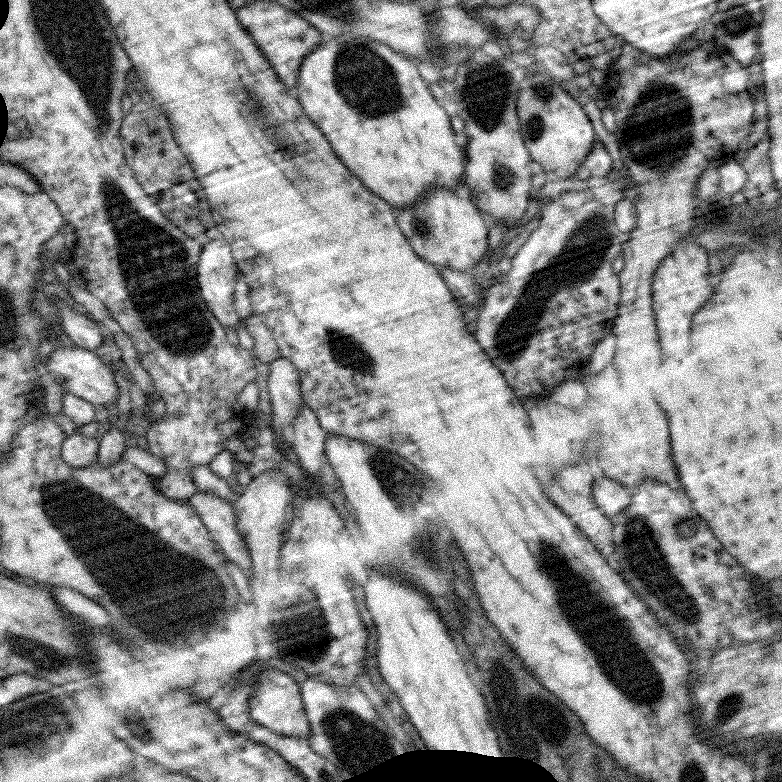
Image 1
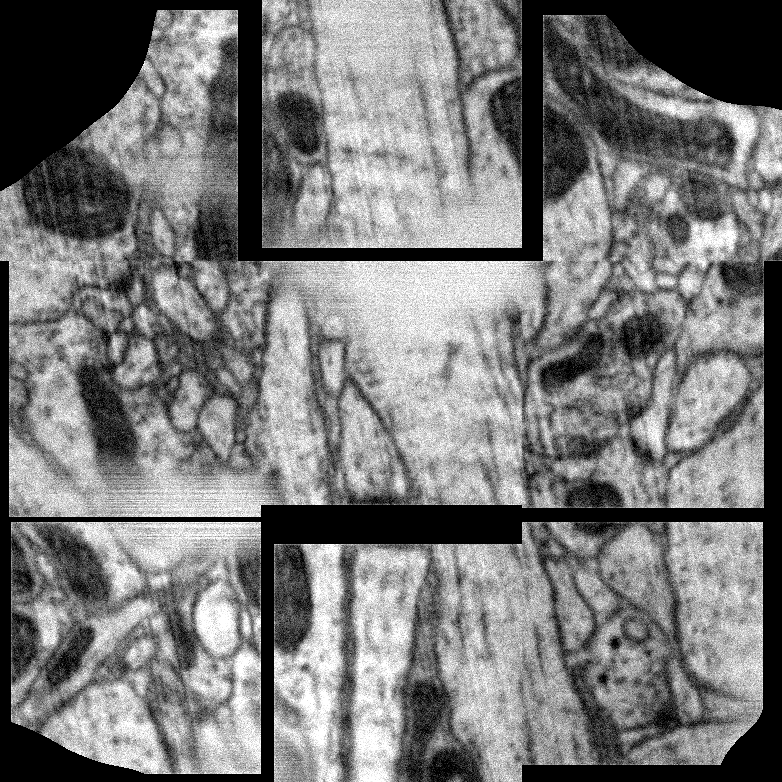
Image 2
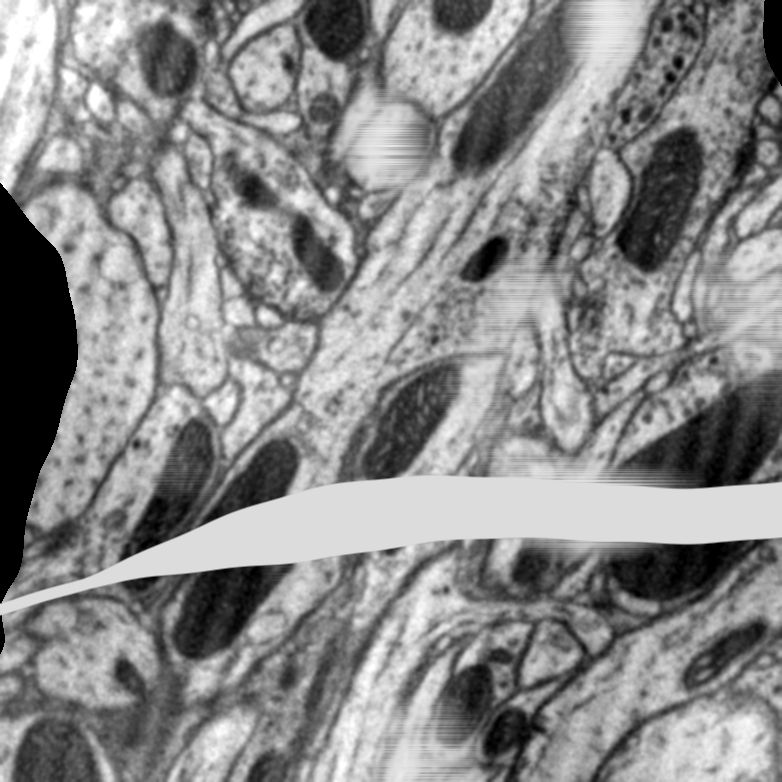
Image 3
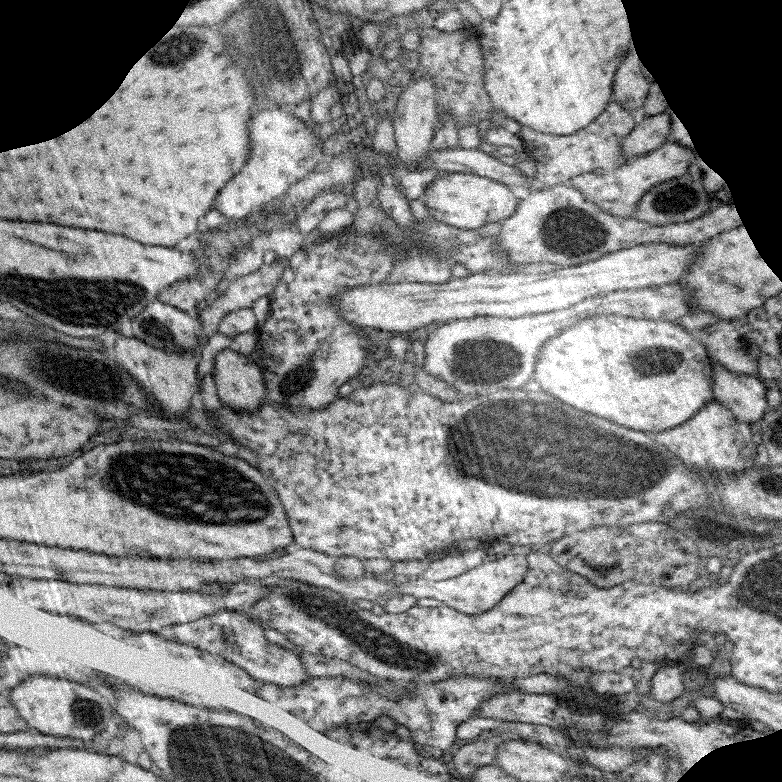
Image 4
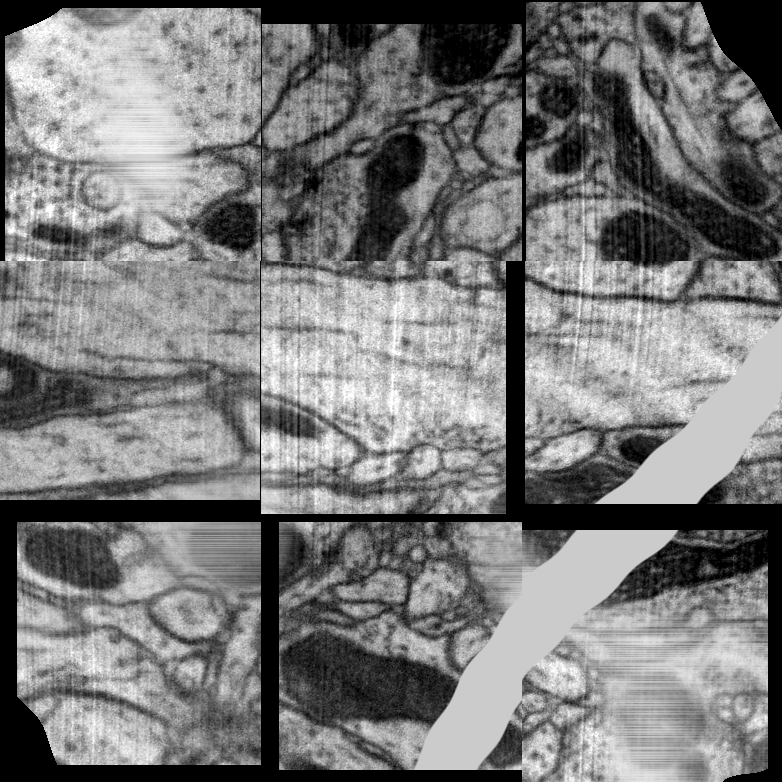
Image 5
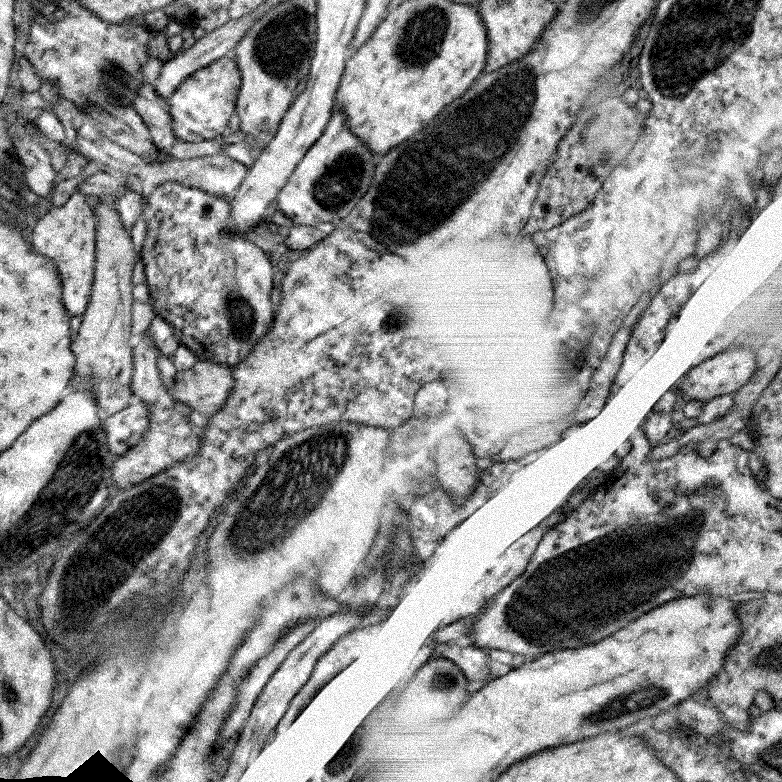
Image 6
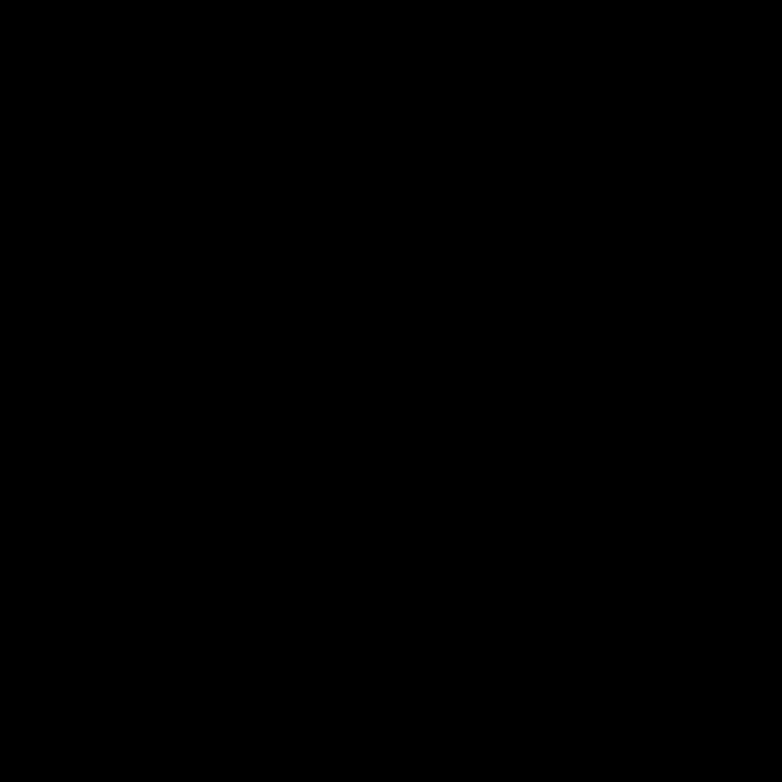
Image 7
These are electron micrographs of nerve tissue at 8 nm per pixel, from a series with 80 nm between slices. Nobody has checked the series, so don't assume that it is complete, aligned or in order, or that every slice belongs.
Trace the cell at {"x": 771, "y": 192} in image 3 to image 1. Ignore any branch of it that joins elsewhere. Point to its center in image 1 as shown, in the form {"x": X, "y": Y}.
{"x": 88, "y": 337}

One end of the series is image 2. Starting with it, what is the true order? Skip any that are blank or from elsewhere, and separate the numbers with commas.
2, 5, 1, 3, 6, 4

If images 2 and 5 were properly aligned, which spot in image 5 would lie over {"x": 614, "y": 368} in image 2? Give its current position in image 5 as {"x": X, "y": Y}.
{"x": 368, "y": 197}

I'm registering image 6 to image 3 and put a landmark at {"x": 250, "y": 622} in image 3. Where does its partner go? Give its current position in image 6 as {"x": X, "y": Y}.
{"x": 112, "y": 606}

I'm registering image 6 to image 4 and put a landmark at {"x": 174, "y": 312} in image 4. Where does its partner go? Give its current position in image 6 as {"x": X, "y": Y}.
{"x": 128, "y": 410}

